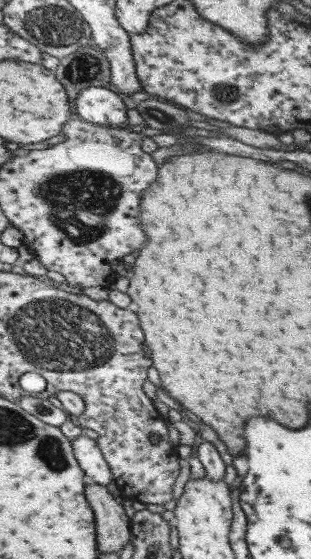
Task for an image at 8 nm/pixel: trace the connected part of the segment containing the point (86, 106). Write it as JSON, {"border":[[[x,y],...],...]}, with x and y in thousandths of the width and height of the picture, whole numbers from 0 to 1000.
{"border":[[[350,157],[273,159],[238,188],[244,206],[289,220],[370,229],[415,225],[415,191],[402,177]]]}

